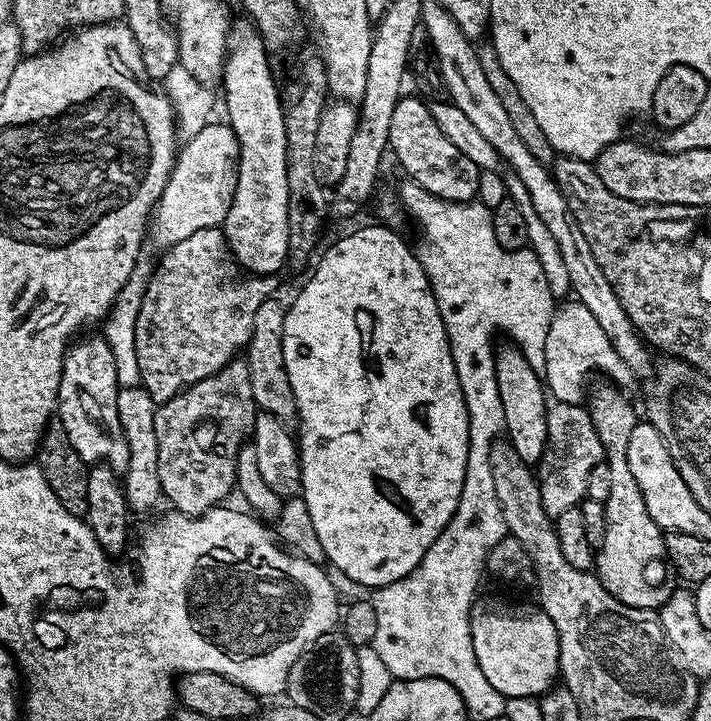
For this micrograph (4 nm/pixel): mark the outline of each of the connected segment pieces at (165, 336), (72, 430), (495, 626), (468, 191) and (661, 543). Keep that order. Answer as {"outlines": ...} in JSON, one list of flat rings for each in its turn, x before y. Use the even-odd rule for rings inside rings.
{"outlines":[[[223,227,194,230,190,238,182,238,182,242,167,249,161,256,164,257,158,260,148,283,144,285,144,297,134,330,140,384,158,406,202,378,210,378,247,349,254,330,254,314,258,314,258,306,262,306,264,300,277,295,278,282,276,276,257,276,245,272,228,249]],[[100,334,79,340,64,353,60,389,56,395,58,419,70,438,70,446,78,450,78,458,82,458,85,465,106,464,113,472,120,474,128,465,128,447,118,418,121,386,114,350,110,350,108,341]],[[477,599,469,618,474,656,487,681,507,698,539,698,560,676,558,630,543,608,528,604,507,604,504,600]],[[401,95,400,101,394,106,394,115,390,117,390,138,388,139,391,155,396,155,397,162,404,167,403,175,418,186,422,186,422,190,443,200,466,202,477,199,481,169,476,168,474,162,470,162,470,158,466,158,466,154,462,154,462,150,458,150,458,146,454,146,454,142,446,138,446,134,442,134,442,130,438,130,438,122,434,122,431,107,419,95,408,95]],[[608,384,597,390,596,397,590,403,594,428,600,435,604,460,610,470,610,498,604,500,606,538,602,538,595,549,594,571,602,586,606,586,606,590,610,590,618,602,635,608,659,610,674,591,674,573,668,561,665,533,654,522,654,518,650,518,650,510,646,510,646,498,642,498,642,490,638,490,638,481,630,470,628,447,638,416,631,402,620,393,623,391]]]}

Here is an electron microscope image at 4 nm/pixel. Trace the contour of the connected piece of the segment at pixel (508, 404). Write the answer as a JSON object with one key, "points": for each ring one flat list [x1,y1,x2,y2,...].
{"points":[[507,347,496,352,494,372,498,394,502,398,502,414,505,416,504,432,507,443,512,444,514,450,518,450,518,458,522,458,532,466,540,461,544,448,548,445,549,401,546,399,546,385,541,373,533,370,519,348]]}

